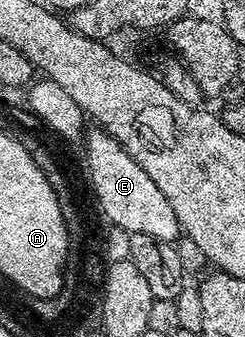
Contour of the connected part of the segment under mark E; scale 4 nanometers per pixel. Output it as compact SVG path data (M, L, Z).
M97 127L89 134L92 138L89 144L92 164L88 167L88 170L93 172L93 179L97 185L93 197L96 202L98 201L101 204L101 209L105 212L107 219L106 222L110 226L118 225L129 234L151 235L160 241L176 242L183 233L181 224L171 207L171 203L167 203L167 195L163 195L163 191L159 191L159 187L155 187L155 182L152 181L151 175L147 175L147 171L143 171L143 167L139 167L139 163L135 163L135 159L131 159L131 155L127 155L127 151L123 151L121 144L111 134L106 133L104 129Z

